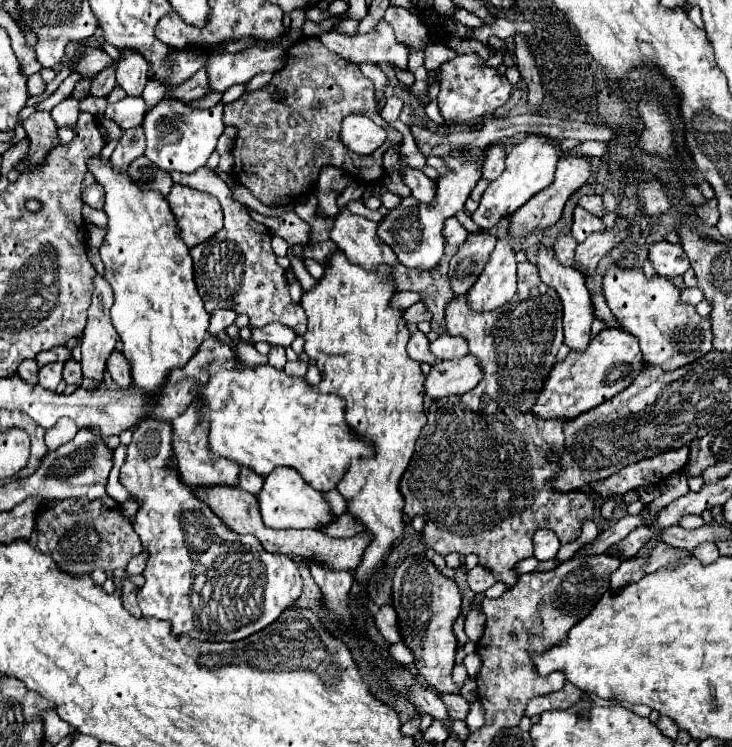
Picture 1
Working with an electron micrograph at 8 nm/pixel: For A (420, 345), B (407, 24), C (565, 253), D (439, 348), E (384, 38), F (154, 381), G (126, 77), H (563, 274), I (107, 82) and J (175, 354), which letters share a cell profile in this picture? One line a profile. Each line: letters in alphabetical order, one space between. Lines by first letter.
A
B
C
D
E
F J
G
H
I

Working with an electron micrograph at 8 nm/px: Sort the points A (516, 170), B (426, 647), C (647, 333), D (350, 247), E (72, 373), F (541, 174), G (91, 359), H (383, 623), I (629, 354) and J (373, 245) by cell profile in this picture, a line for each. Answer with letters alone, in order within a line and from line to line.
A F
B
C
D J
E
G
H
I

